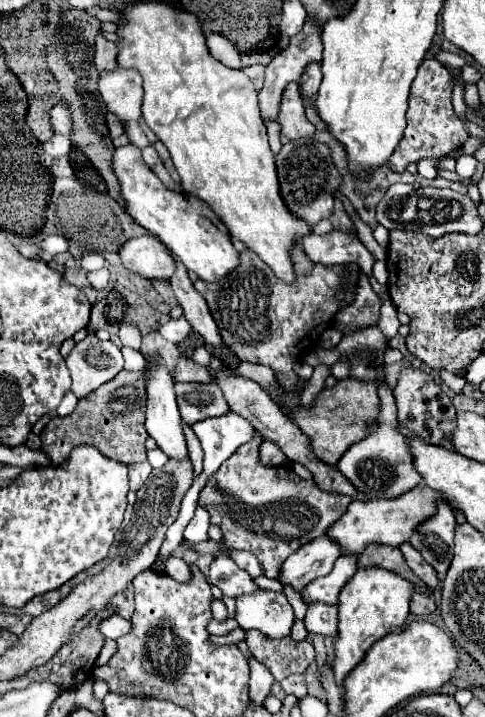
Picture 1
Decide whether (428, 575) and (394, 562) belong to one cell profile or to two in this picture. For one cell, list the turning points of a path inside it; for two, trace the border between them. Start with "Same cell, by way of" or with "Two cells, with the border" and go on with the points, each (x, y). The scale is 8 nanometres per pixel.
Two cells, with the border (398, 547), (398, 549), (402, 552), (403, 558), (406, 560), (408, 567), (410, 567), (410, 569), (412, 569), (412, 571), (429, 587), (429, 590)

